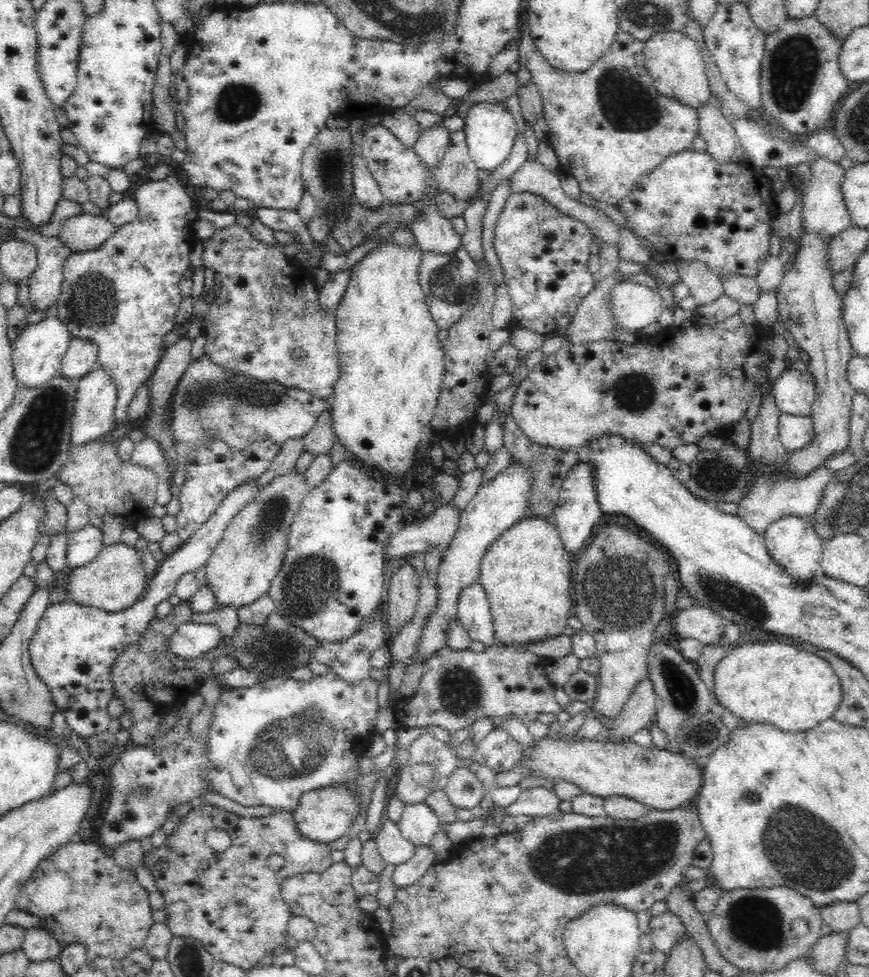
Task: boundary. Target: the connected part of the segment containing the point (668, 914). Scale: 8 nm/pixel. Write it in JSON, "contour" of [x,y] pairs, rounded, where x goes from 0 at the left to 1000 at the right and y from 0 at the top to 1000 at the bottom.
{"contour":[[[769,931],[748,940],[747,960],[751,970],[769,977],[773,968],[789,956],[786,944],[773,932]]]}

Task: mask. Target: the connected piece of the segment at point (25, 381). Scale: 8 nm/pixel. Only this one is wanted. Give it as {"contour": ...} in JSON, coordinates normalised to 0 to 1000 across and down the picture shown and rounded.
{"contour":[[[51,325],[47,330],[25,334],[25,343],[16,350],[14,372],[16,373],[16,386],[22,395],[41,397],[60,386],[67,385],[71,378],[71,371],[78,356],[84,349],[84,343],[78,331],[69,325]]]}

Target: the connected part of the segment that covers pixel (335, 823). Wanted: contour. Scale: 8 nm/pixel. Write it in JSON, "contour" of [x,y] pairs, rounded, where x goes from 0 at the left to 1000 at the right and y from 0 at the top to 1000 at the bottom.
{"contour":[[[380,801],[375,805],[349,811],[342,826],[336,831],[343,850],[359,861],[377,863],[400,854],[417,830],[417,815],[400,801]]]}

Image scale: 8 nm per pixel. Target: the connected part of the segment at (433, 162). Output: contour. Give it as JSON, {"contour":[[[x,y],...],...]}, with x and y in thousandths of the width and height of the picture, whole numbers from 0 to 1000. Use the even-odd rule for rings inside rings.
{"contour":[[[507,128],[486,133],[475,150],[483,168],[491,174],[499,174],[514,157],[519,137],[514,132],[509,132]]]}

